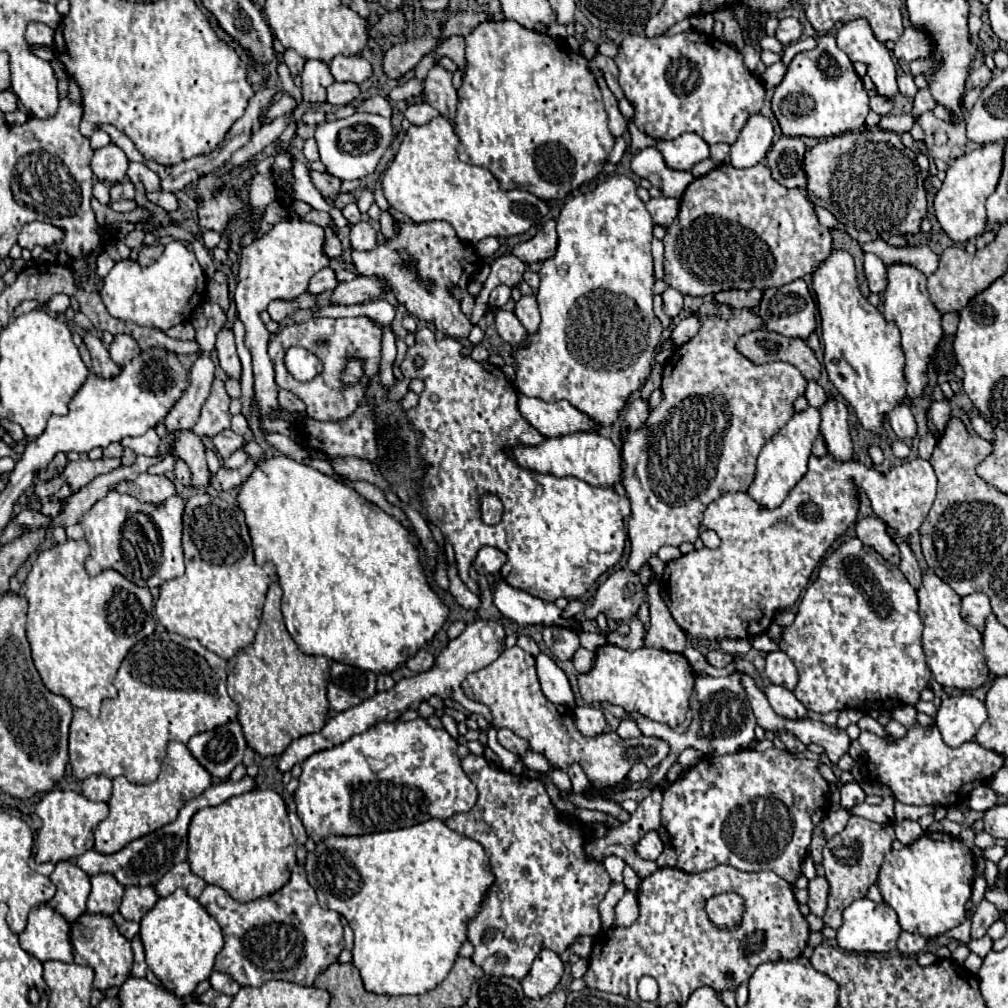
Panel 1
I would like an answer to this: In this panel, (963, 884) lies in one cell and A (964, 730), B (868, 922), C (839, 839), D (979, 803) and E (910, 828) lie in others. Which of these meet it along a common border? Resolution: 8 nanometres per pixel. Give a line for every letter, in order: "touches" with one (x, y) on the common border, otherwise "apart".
A: apart
B: touches (895, 914)
C: touches (881, 863)
D: apart
E: touches (914, 840)

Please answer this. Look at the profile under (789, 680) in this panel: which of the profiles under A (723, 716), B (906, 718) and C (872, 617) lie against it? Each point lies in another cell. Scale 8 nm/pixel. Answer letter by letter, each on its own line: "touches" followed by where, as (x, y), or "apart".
A: apart
B: apart
C: touches (794, 667)

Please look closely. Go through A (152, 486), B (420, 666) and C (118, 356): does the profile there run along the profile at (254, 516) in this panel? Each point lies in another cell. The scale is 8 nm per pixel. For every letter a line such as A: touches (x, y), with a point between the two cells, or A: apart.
A: apart
B: touches (414, 654)
C: apart

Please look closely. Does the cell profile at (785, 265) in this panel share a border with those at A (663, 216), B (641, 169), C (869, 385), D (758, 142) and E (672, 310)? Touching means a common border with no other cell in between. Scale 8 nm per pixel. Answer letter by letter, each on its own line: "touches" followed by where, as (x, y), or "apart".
A: touches (676, 214)
B: touches (687, 187)
C: touches (822, 262)
D: touches (744, 167)
E: touches (677, 288)

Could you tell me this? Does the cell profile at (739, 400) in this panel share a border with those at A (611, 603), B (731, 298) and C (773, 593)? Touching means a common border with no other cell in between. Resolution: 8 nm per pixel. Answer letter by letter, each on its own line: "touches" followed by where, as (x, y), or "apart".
A: touches (630, 572)
B: touches (740, 308)
C: touches (718, 498)

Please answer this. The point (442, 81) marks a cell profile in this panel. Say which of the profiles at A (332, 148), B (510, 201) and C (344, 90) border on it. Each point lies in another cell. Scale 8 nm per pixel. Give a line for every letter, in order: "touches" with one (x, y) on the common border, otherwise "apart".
A: apart
B: touches (446, 117)
C: apart

